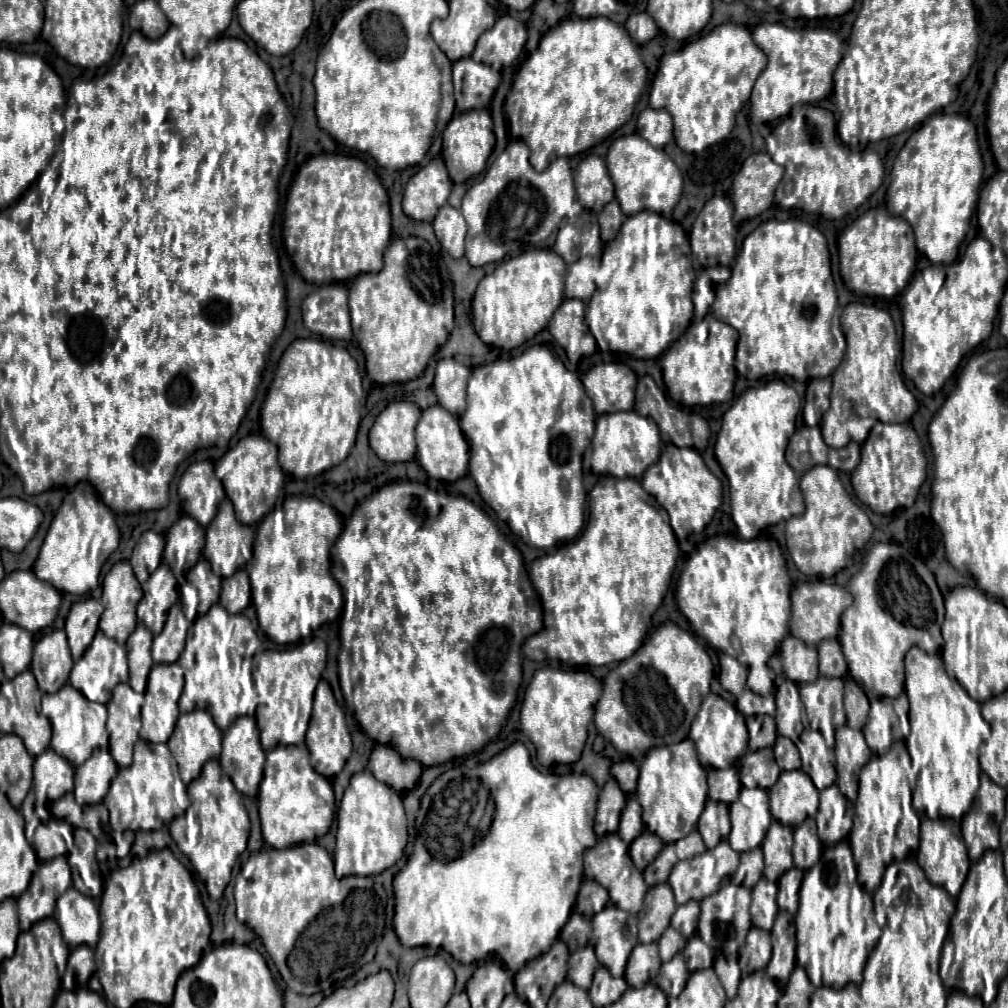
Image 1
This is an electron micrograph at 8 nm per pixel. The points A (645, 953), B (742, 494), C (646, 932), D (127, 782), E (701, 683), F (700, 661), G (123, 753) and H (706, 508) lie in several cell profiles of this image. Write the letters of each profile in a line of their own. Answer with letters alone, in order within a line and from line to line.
A
B
C
D
E F
G
H

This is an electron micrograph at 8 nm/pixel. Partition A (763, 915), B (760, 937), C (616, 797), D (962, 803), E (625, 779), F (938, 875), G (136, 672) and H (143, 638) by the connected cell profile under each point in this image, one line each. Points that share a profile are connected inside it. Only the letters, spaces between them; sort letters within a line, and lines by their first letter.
A
B
C
D
E
F
G H

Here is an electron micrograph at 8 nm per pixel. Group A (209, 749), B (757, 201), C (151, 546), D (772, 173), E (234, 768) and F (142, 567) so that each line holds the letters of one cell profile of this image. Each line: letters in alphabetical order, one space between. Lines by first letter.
A
B D
C F
E

